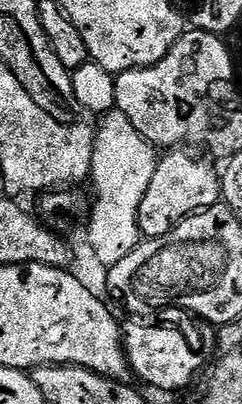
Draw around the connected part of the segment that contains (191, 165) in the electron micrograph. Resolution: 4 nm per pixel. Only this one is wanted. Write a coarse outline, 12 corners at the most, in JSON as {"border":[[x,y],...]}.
{"border":[[184,148],[157,161],[142,196],[145,239],[222,198],[221,175]]}

